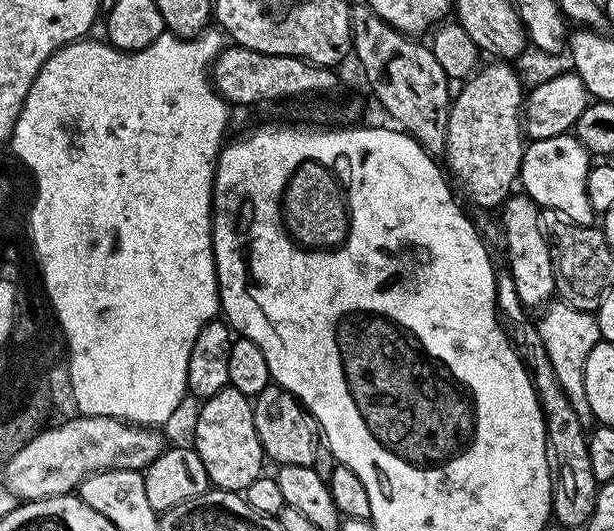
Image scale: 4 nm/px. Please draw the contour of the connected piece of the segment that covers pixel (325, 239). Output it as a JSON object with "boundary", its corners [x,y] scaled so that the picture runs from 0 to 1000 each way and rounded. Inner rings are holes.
{"boundary":[[[487,298],[487,305],[474,305],[474,328],[461,335],[454,373],[448,373],[448,403],[454,403],[461,448],[487,478],[520,478],[520,486],[559,478],[565,456],[572,456],[572,433],[578,433],[578,395],[572,395],[572,358],[565,358],[559,320],[546,313],[546,298]]]}

